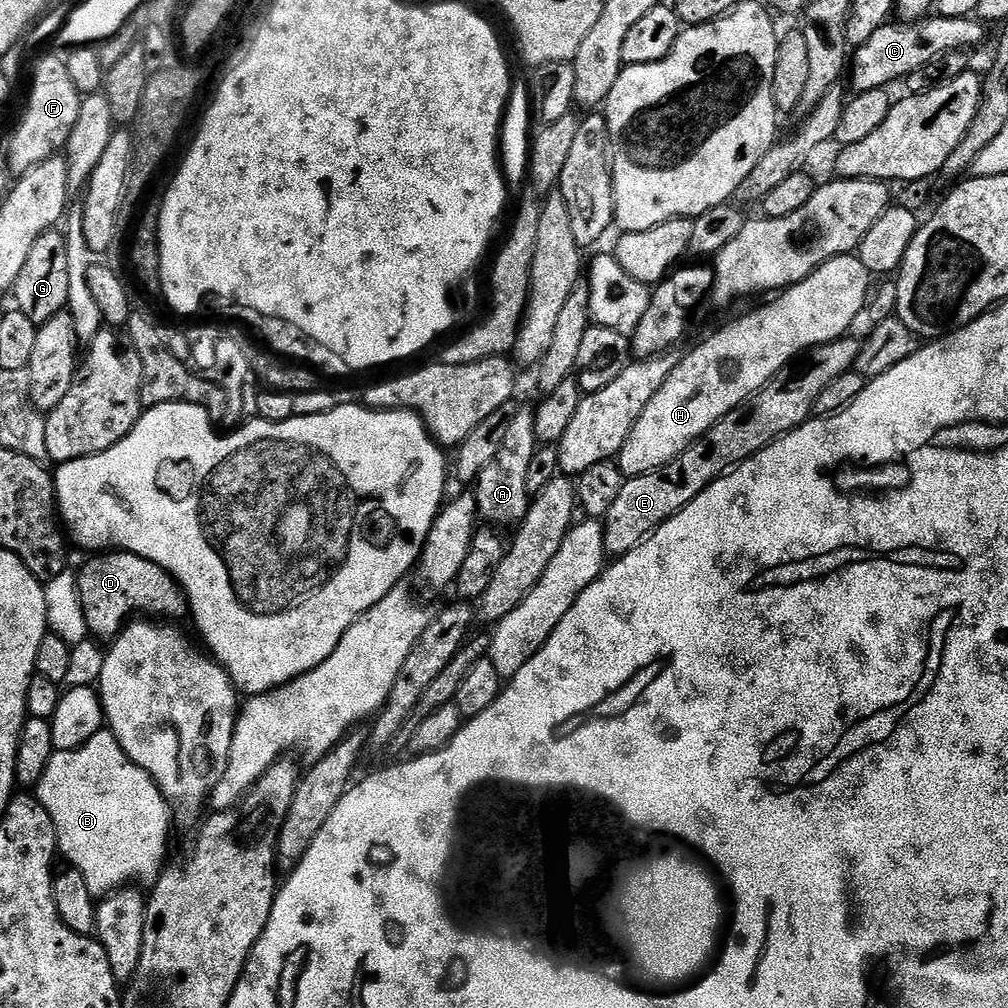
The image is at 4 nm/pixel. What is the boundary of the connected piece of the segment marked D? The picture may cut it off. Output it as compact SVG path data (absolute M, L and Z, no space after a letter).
M108 550L103 554L92 554L81 568L78 568L76 581L78 582L78 594L82 598L82 611L86 614L86 626L93 637L97 636L105 642L111 641L120 635L120 631L139 612L149 612L149 617L159 618L164 622L180 622L189 615L188 599L182 590L182 586L162 566L150 562L133 552L121 552L119 550Z

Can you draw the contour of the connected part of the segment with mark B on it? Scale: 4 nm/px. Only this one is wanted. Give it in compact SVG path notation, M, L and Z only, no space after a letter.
M107 726L101 728L98 734L94 734L94 738L90 738L85 744L78 746L74 750L66 750L65 752L53 751L46 770L39 782L34 785L34 795L36 799L42 802L42 806L46 806L46 814L50 814L50 818L54 822L56 847L59 855L61 857L64 855L68 859L67 863L79 870L82 878L86 878L86 887L90 890L93 898L103 898L109 896L111 892L116 892L119 888L127 888L135 884L144 890L151 889L161 872L164 871L166 867L166 861L164 861L164 839L172 832L173 805L164 797L160 787L152 780L152 776L146 774L146 770L142 770L142 766L135 764L124 753L118 738L112 733L111 728Z

